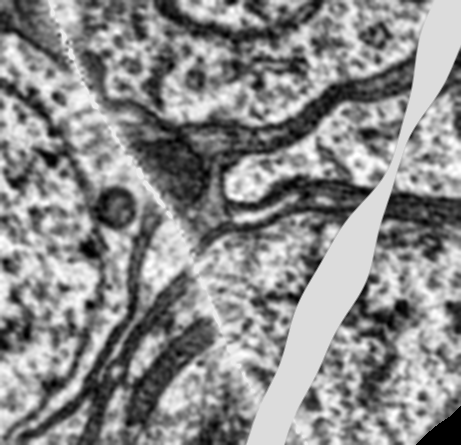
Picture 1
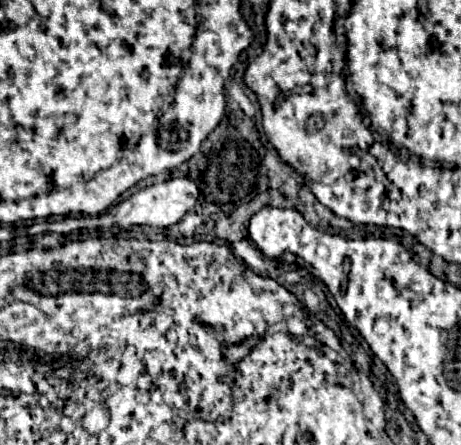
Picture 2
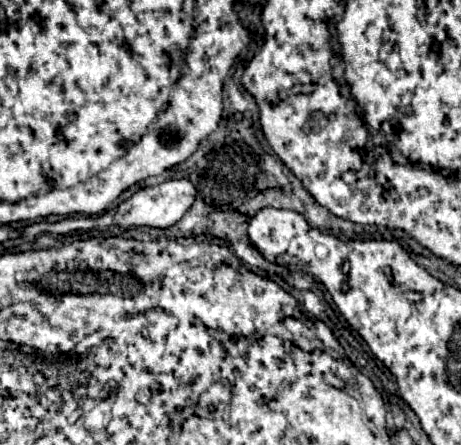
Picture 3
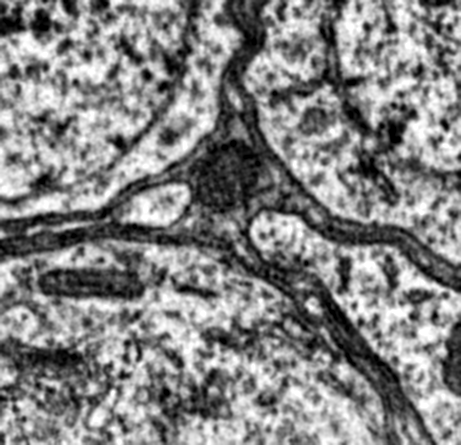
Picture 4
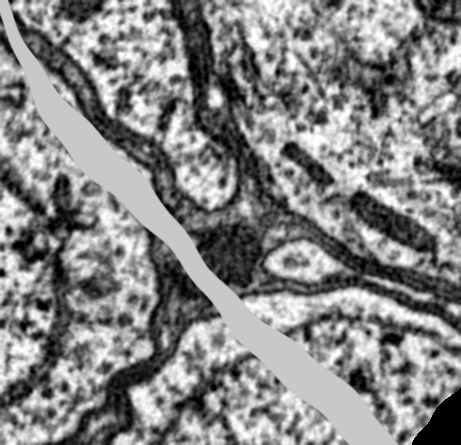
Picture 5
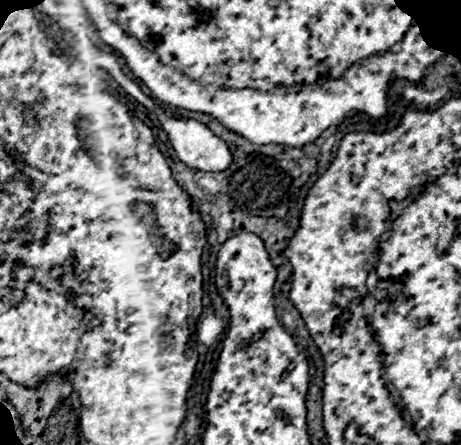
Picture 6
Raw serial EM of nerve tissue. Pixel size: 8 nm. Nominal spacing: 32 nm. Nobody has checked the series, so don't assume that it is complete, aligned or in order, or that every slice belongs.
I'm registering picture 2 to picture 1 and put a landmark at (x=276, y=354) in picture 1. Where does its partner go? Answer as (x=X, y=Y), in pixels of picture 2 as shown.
(x=166, y=368)

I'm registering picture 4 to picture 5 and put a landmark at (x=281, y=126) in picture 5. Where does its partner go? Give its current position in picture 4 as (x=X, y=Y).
(x=240, y=309)

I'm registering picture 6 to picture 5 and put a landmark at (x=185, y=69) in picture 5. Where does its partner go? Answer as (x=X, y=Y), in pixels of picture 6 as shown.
(x=222, y=370)

